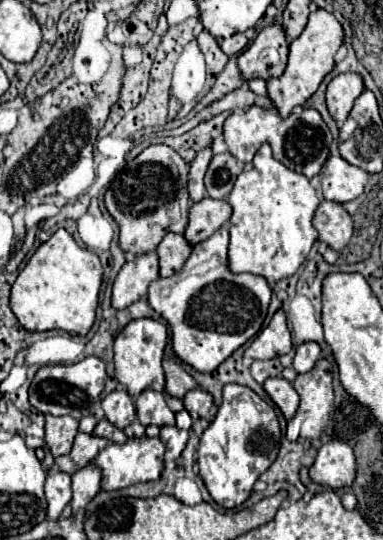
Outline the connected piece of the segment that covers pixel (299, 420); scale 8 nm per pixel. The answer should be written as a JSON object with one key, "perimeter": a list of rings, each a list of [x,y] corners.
{"perimeter":[[[321,358],[313,370],[299,374],[293,382],[301,404],[290,424],[301,424],[301,440],[319,438],[333,412],[333,368]]]}

